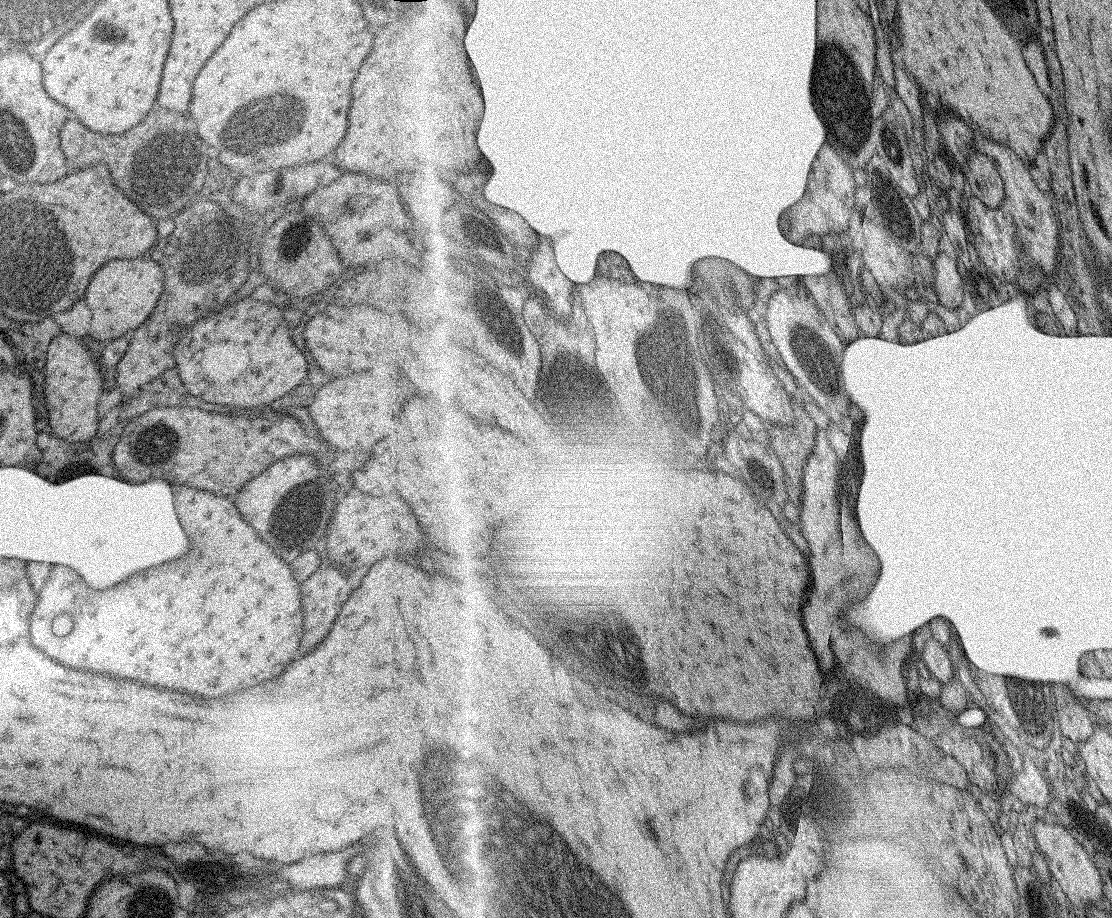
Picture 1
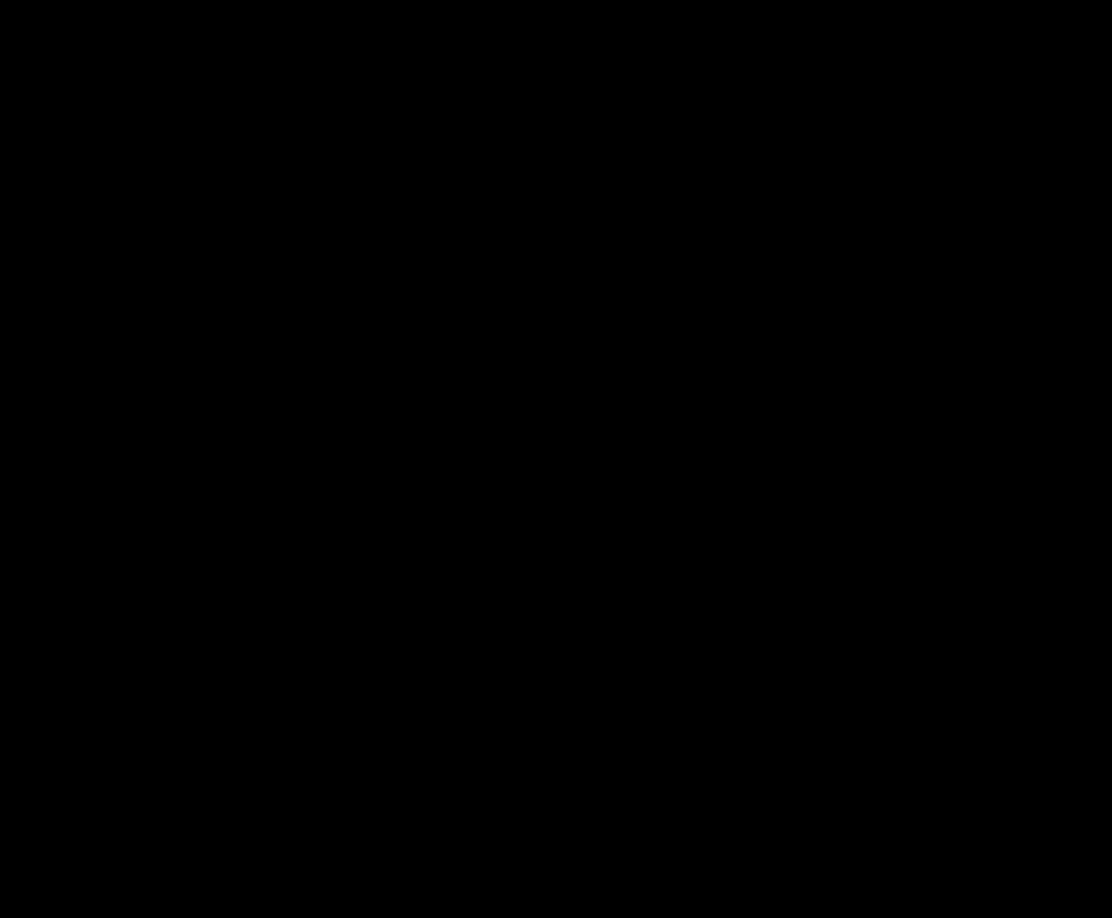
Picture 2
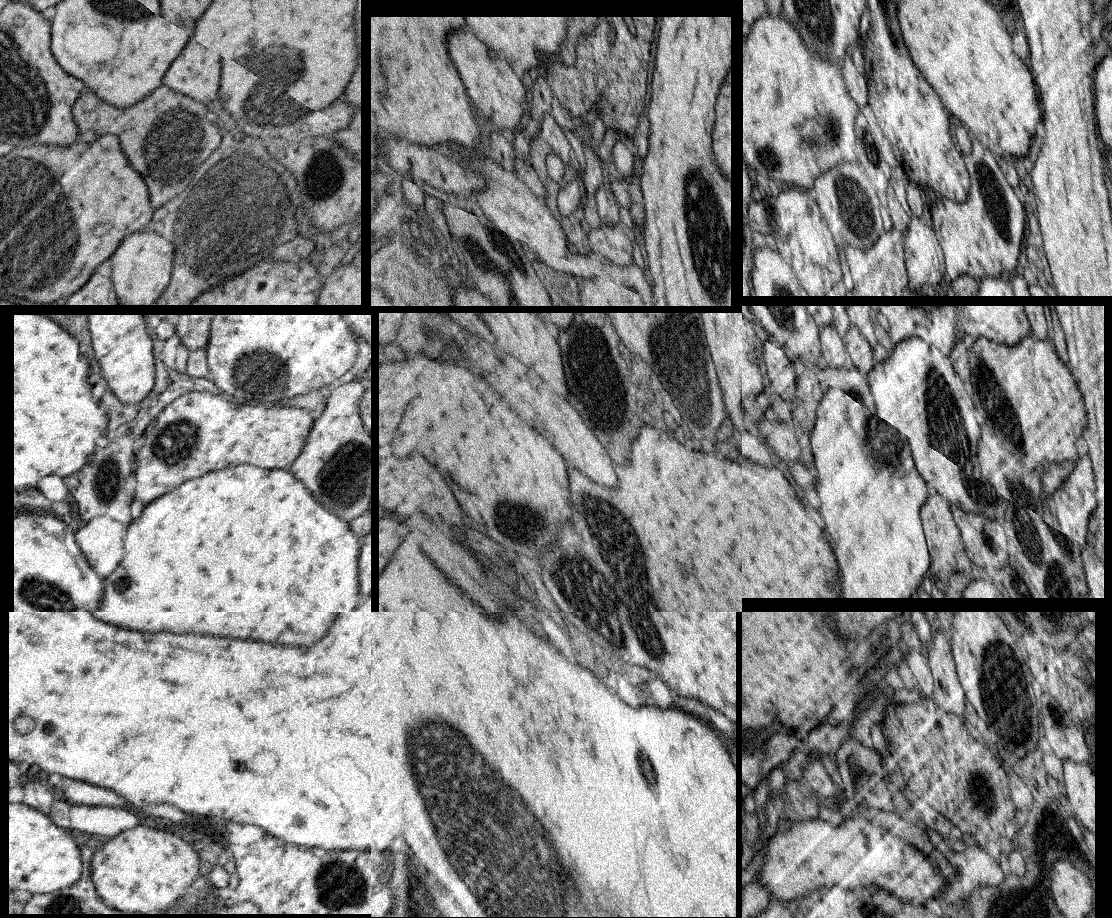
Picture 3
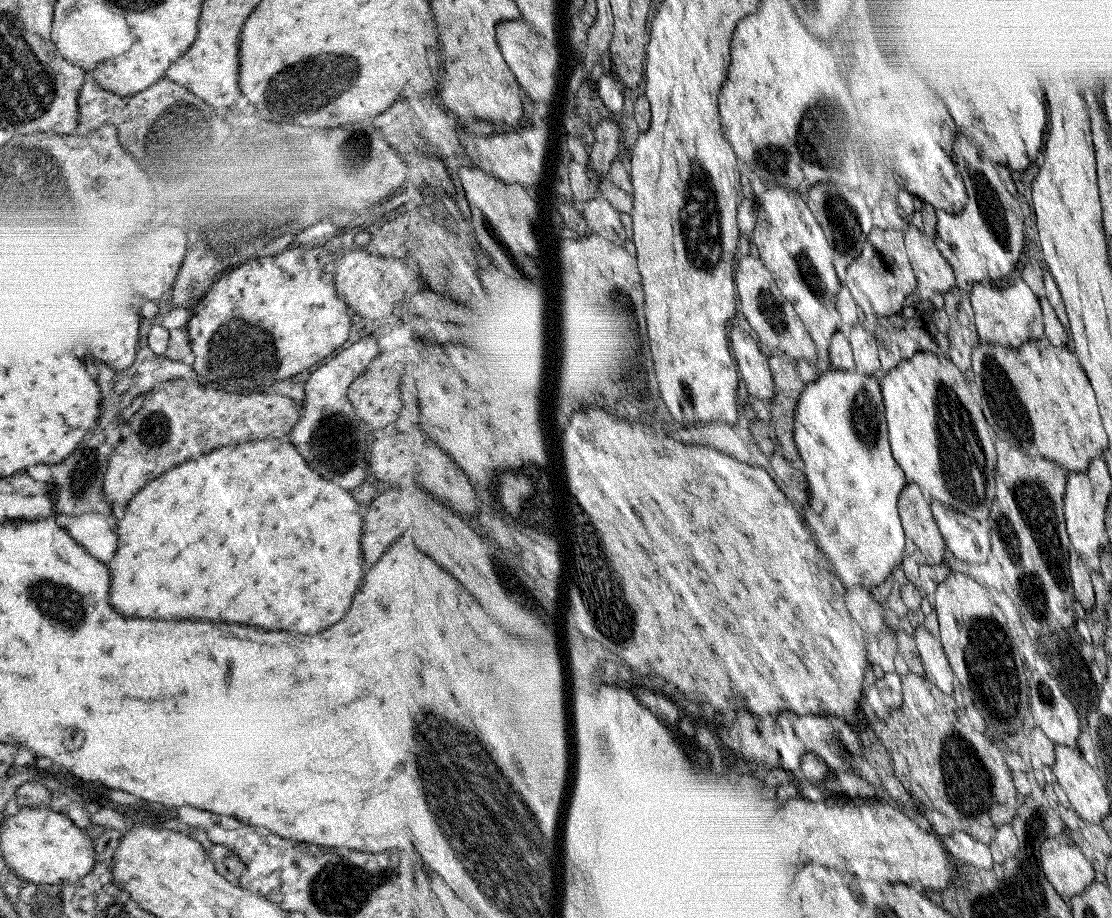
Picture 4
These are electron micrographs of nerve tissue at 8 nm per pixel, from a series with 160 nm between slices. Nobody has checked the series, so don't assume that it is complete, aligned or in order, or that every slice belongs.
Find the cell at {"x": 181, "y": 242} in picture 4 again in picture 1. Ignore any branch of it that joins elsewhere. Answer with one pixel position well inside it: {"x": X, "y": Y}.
{"x": 120, "y": 296}

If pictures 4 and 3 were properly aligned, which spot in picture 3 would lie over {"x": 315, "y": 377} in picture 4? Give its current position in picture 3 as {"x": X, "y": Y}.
{"x": 332, "y": 394}

